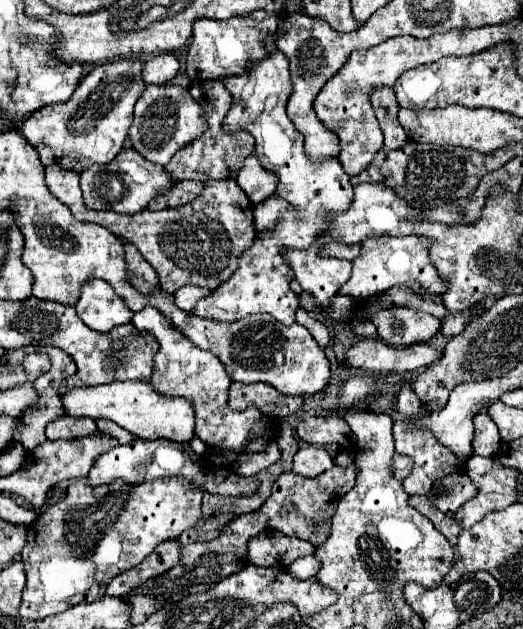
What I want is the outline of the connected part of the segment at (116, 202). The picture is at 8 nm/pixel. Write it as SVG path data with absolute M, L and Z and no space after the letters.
M121 150L113 162L101 166L93 164L91 168L81 172L81 190L83 190L83 200L87 208L93 210L111 210L117 214L137 214L147 208L147 204L157 198L159 194L165 194L177 180L165 170L165 166L153 164L137 150Z

